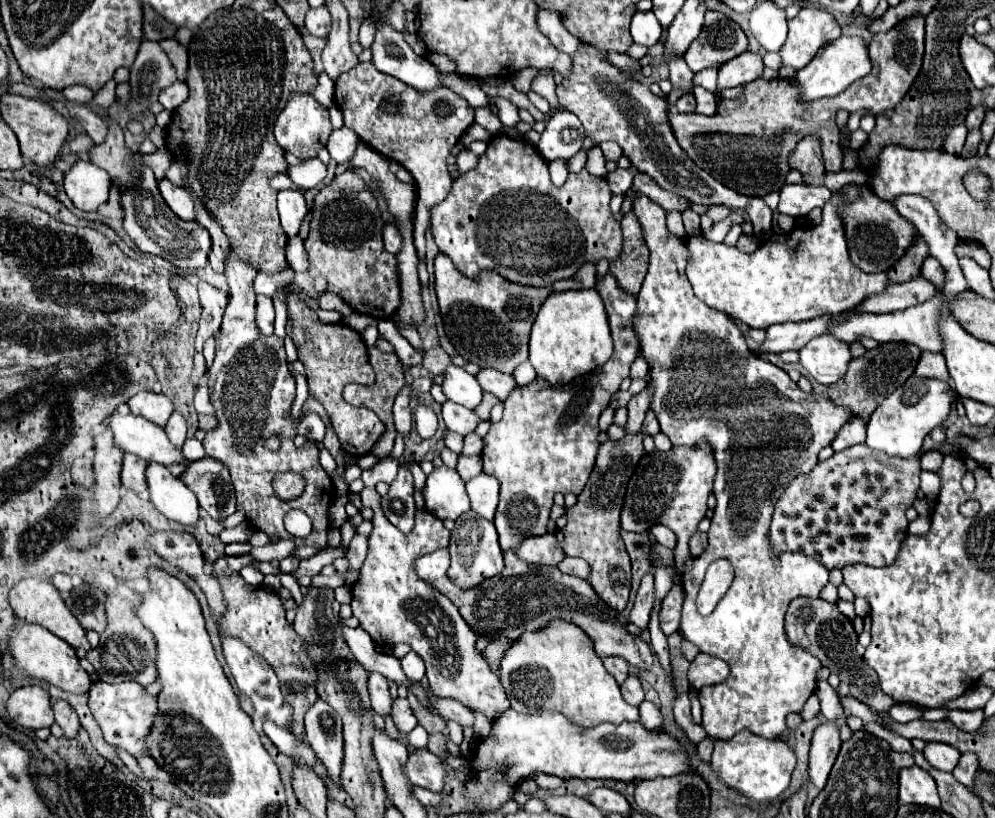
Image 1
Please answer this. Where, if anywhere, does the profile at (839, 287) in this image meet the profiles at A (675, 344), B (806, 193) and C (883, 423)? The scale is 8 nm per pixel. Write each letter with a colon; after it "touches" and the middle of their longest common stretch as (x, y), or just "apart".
A: touches (695, 293)
B: touches (827, 201)
C: apart

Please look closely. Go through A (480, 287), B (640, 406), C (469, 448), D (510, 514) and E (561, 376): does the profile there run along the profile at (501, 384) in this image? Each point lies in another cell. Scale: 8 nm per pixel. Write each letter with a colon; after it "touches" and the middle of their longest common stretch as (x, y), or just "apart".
A: touches (497, 370)
B: apart
C: apart
D: touches (509, 393)
E: apart

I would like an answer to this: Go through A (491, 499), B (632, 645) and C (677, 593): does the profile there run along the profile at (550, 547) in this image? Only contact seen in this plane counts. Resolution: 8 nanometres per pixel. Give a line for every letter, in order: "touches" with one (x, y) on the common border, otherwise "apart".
A: apart
B: touches (531, 563)
C: apart

